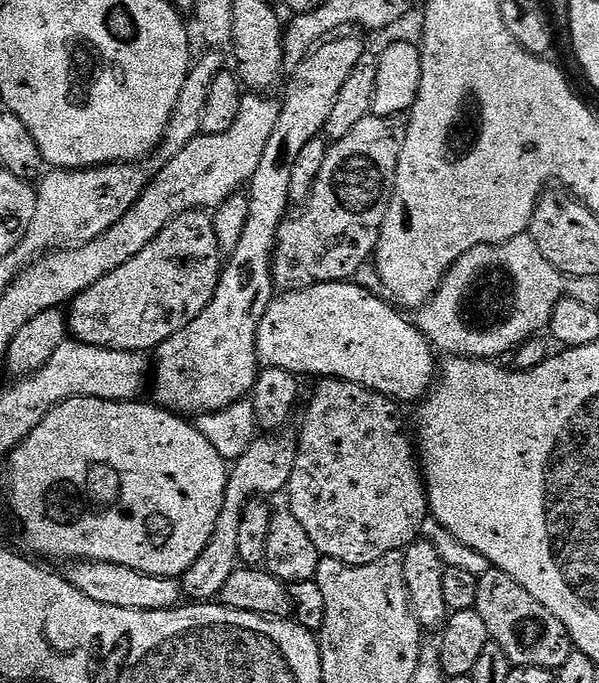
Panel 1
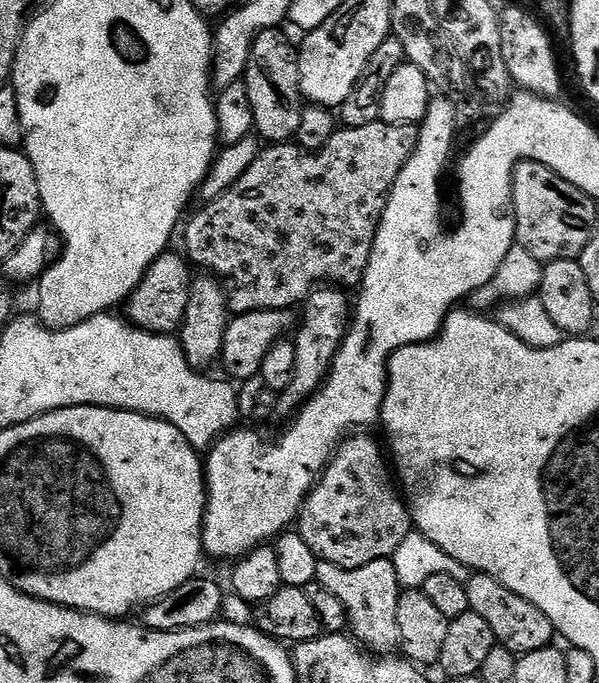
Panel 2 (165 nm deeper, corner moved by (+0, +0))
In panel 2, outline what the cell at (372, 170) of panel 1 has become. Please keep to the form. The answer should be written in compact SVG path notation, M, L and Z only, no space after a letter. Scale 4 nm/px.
M378 119L370 126L341 127L330 138L330 142L326 142L324 147L315 150L302 148L295 142L268 144L261 147L259 154L254 158L254 162L250 162L250 170L246 170L246 174L242 174L242 178L238 178L238 182L234 182L234 186L230 186L230 190L226 190L218 198L207 201L203 205L204 209L201 212L194 213L195 211L193 211L187 217L187 220L189 219L188 225L186 225L186 220L182 228L185 248L183 248L183 251L186 253L187 259L197 269L200 267L200 270L211 274L215 279L219 280L228 299L228 311L232 314L256 312L260 308L295 309L295 304L296 307L303 305L309 294L317 286L323 285L325 282L332 286L339 286L344 290L352 290L352 287L355 289L357 286L363 285L364 271L370 262L374 238L378 234L380 219L388 205L388 196L392 192L392 187L398 178L398 174L402 174L406 162L414 154L419 137L420 129L415 124L387 124L384 120Z

